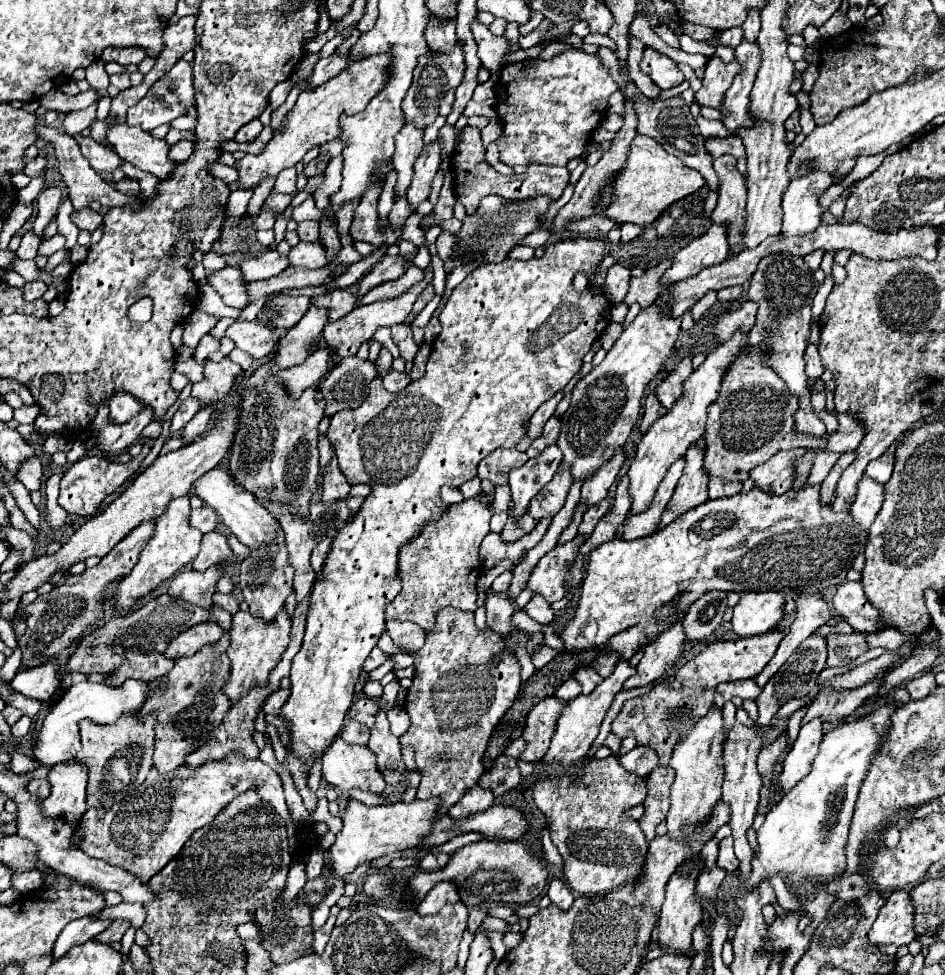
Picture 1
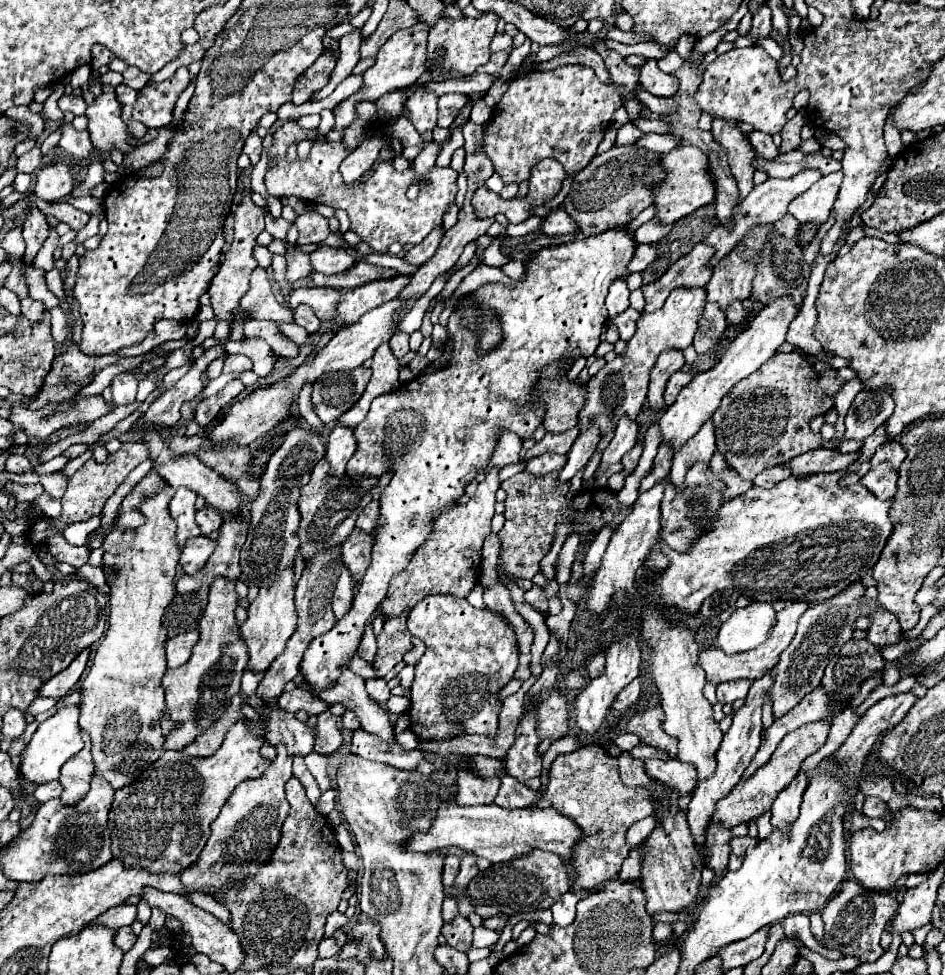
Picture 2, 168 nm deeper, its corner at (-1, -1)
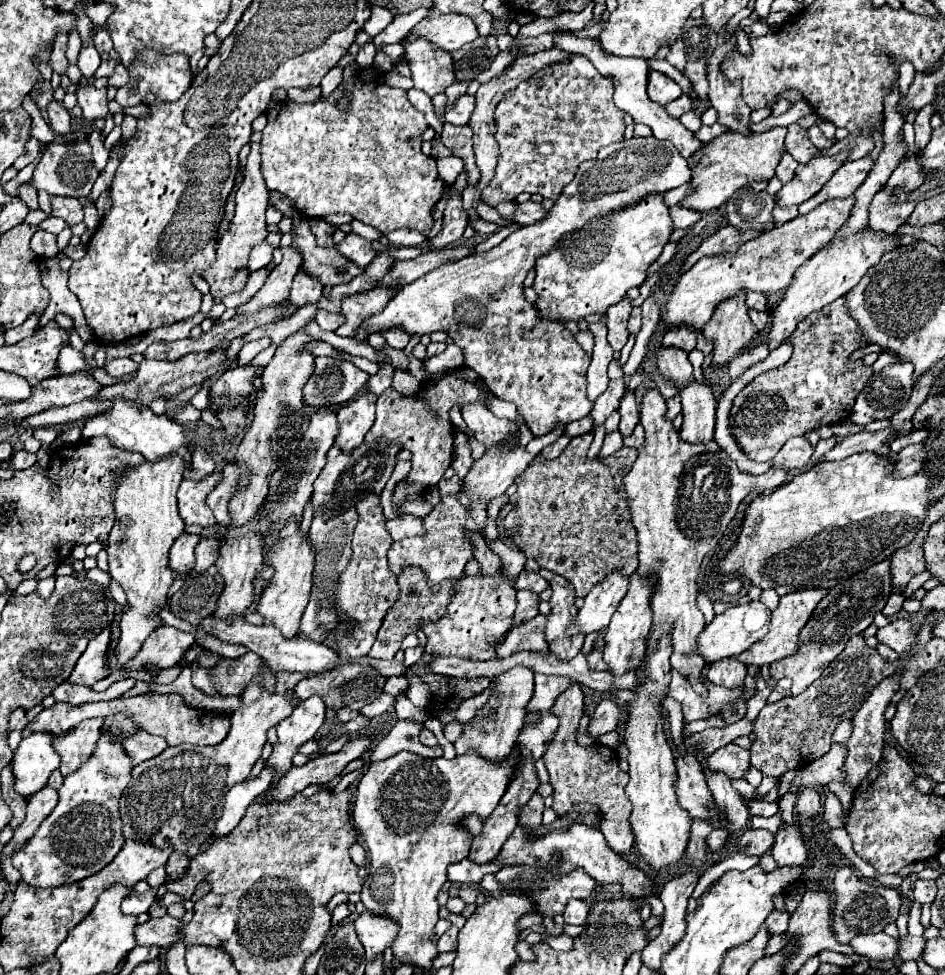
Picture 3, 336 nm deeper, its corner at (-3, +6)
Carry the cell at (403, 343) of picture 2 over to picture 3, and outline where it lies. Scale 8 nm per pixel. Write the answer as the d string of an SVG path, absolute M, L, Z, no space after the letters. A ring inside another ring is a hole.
M393 328L393 330L387 330L387 332L383 332L383 336L385 336L385 340L387 340L387 344L391 346L391 348L397 348L397 350L403 350L405 346L407 346L407 342L409 342L409 334L407 332L403 332L401 328Z

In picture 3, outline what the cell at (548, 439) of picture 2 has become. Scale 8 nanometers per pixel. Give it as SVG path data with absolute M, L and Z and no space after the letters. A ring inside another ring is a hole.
M585 416L585 418L581 418L581 420L577 420L577 422L571 422L571 424L567 424L565 426L565 436L571 436L571 438L575 438L575 436L579 436L579 434L585 434L585 432L591 432L593 430L593 420L589 418L589 416Z

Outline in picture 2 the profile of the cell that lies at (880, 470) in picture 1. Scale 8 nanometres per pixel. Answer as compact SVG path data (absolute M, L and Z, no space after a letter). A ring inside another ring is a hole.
M893 439L877 449L877 453L871 459L871 465L875 467L877 463L893 463L895 467L899 467L905 457L907 457L907 451L901 447L901 443L897 439Z

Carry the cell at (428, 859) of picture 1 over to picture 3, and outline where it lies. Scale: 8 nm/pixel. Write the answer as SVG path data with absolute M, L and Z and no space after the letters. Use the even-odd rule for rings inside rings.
M463 858L455 864L451 864L447 872L449 872L449 880L453 884L477 884L477 882L481 882L481 878L485 874L489 874L489 872L495 874L497 870L499 870L499 866L493 864L493 862L479 866L475 862L471 862L469 858Z

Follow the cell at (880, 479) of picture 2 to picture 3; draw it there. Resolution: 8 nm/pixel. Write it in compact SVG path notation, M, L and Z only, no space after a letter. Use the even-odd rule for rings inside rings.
M913 444L903 448L899 454L895 454L893 458L893 474L899 478L911 476L915 472L919 472L923 468L927 460L927 452L923 448L923 444Z

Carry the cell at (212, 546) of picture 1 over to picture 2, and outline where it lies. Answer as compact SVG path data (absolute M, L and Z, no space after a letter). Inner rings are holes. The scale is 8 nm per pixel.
M199 535L193 539L187 539L187 543L181 549L179 555L179 565L185 573L197 573L209 559L209 555L213 553L215 541L209 541L207 537Z

